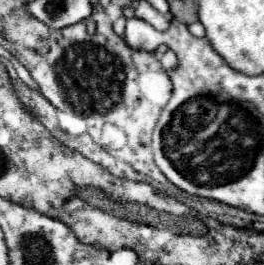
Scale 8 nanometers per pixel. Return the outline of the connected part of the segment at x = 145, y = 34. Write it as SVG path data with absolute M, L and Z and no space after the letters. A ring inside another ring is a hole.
M131 18L131 20L127 20L123 40L127 46L131 46L135 50L143 49L153 52L155 49L151 48L152 44L149 42L157 42L157 32L147 22L143 22L139 18Z

